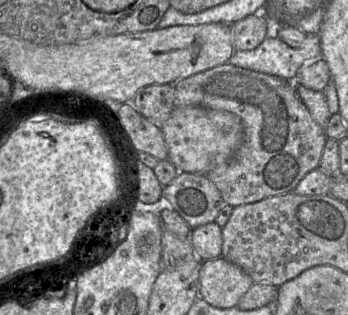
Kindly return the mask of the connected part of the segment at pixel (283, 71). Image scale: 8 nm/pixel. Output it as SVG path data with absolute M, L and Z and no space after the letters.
M272 29L255 49L235 50L228 62L238 67L294 81L304 64L318 58L322 58L318 34L306 34L302 45L292 48L277 38Z

